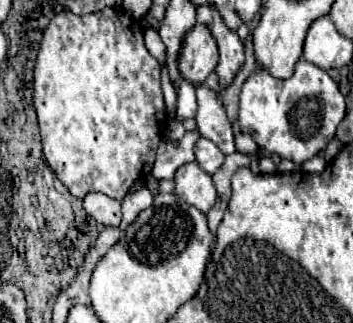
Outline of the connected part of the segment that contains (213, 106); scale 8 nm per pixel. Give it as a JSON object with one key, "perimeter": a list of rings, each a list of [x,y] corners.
{"perimeter":[[[197,85],[195,91],[197,91],[197,105],[199,105],[195,121],[199,133],[211,139],[213,143],[217,143],[219,149],[225,155],[229,155],[231,151],[235,151],[235,143],[233,143],[231,123],[227,121],[227,111],[223,107],[219,93],[205,85]]]}

